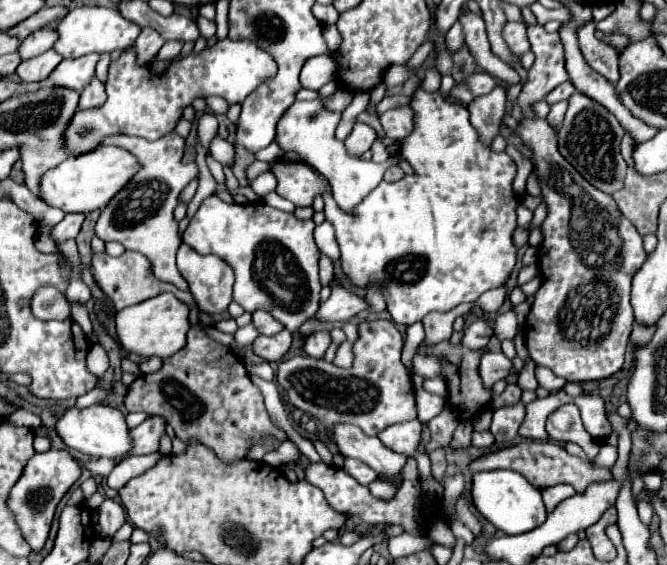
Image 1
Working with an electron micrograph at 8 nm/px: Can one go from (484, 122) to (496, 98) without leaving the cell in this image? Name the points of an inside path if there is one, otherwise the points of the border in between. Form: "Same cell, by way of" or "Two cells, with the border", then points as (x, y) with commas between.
Same cell, by way of (486, 104)

